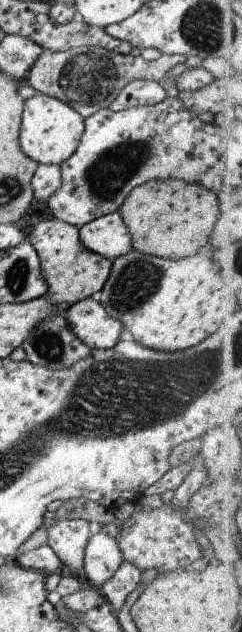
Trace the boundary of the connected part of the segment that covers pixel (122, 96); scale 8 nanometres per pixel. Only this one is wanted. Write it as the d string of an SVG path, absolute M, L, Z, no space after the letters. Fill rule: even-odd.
M133 80L126 84L109 108L118 112L136 106L152 106L166 97L166 91L156 81Z

